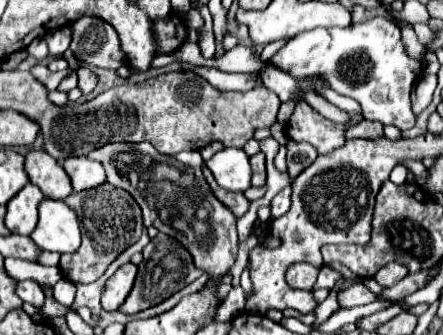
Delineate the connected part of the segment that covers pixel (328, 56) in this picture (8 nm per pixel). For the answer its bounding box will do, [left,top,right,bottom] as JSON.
[268,17,422,129]

